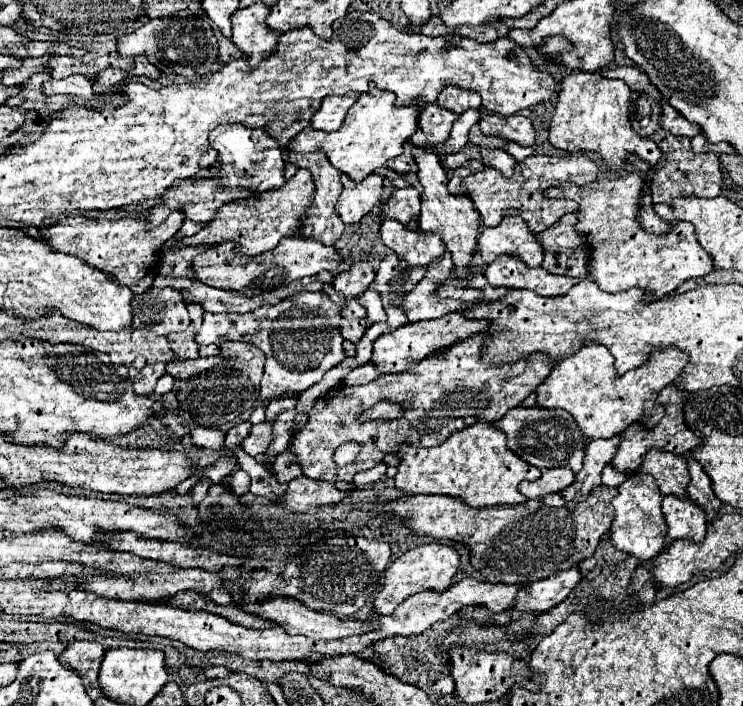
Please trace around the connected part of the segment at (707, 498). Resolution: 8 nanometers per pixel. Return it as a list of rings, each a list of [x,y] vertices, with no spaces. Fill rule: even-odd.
[[[688,457],[686,461],[688,461],[688,471],[690,471],[690,483],[686,487],[688,497],[694,503],[698,503],[706,511],[708,521],[712,521],[716,517],[722,501],[714,495],[714,491],[710,487],[710,477],[706,475],[704,467],[696,459],[692,459],[692,457]]]

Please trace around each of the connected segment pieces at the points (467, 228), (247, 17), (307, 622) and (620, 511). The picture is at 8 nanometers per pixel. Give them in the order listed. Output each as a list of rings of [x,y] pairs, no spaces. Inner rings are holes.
[[[418,147],[412,151],[416,163],[418,163],[418,177],[424,187],[422,191],[422,215],[420,215],[420,231],[434,231],[442,237],[444,245],[452,253],[454,269],[458,277],[468,277],[468,267],[472,263],[472,257],[476,253],[476,235],[478,235],[478,211],[474,209],[472,201],[466,195],[452,195],[448,191],[448,175],[438,159],[436,153]]]
[[[262,1],[238,9],[232,15],[232,41],[238,45],[238,49],[248,57],[250,65],[258,65],[268,53],[274,53],[278,47],[282,33],[272,33],[266,25],[270,7]]]
[[[276,597],[276,599],[270,599],[262,605],[240,605],[240,609],[248,611],[248,613],[254,613],[258,617],[264,617],[264,619],[270,619],[270,621],[276,621],[278,625],[282,625],[290,635],[308,635],[312,639],[340,639],[340,637],[350,637],[350,635],[360,635],[360,633],[366,633],[370,629],[374,629],[372,625],[368,625],[368,621],[350,621],[350,619],[338,619],[330,613],[316,613],[316,611],[310,611],[308,607],[300,605],[300,601],[294,601],[294,599],[286,599],[286,597]]]
[[[638,473],[634,477],[628,477],[618,487],[618,495],[612,501],[612,507],[614,507],[614,521],[610,527],[612,543],[620,551],[632,553],[640,561],[648,561],[656,557],[662,551],[664,539],[666,539],[666,521],[660,511],[660,503],[662,503],[662,495],[658,487],[652,483],[652,479],[648,479],[648,475]]]

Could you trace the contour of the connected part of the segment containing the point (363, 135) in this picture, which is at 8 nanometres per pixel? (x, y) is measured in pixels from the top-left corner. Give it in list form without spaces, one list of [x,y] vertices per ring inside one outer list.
[[[370,85],[368,93],[362,93],[358,101],[348,109],[346,119],[338,131],[326,133],[316,129],[304,129],[294,137],[288,147],[298,153],[322,149],[338,171],[350,175],[354,181],[362,181],[364,177],[374,173],[374,169],[384,167],[388,159],[402,153],[404,141],[416,131],[416,113],[420,113],[422,107],[424,105],[420,101],[408,107],[396,107],[392,93],[378,91],[376,85]]]

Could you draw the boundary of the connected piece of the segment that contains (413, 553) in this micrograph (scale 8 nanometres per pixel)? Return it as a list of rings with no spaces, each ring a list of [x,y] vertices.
[[[424,543],[424,545],[418,545],[410,551],[406,551],[402,557],[398,557],[394,563],[390,563],[390,567],[386,571],[384,589],[378,593],[378,597],[374,601],[374,611],[376,613],[392,613],[410,595],[416,595],[426,589],[436,589],[436,591],[448,589],[458,567],[460,567],[460,555],[450,545]]]

